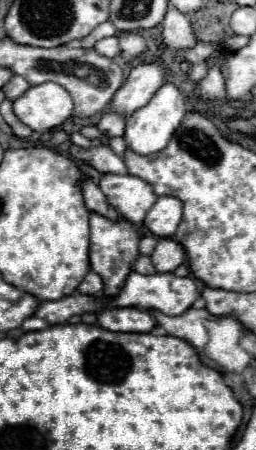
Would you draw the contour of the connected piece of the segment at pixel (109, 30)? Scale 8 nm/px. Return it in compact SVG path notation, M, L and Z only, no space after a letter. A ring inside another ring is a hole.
M106 21L106 23L100 23L86 39L84 39L84 47L94 47L94 43L98 41L98 39L104 39L104 37L108 37L108 35L116 35L118 33L118 29L114 27L114 23L110 23L110 21Z

